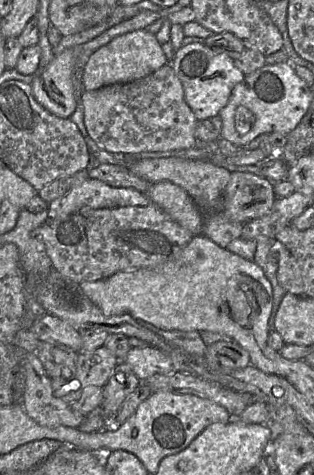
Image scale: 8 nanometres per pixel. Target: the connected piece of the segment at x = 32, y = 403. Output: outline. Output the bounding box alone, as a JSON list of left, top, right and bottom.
[21,352,86,428]

